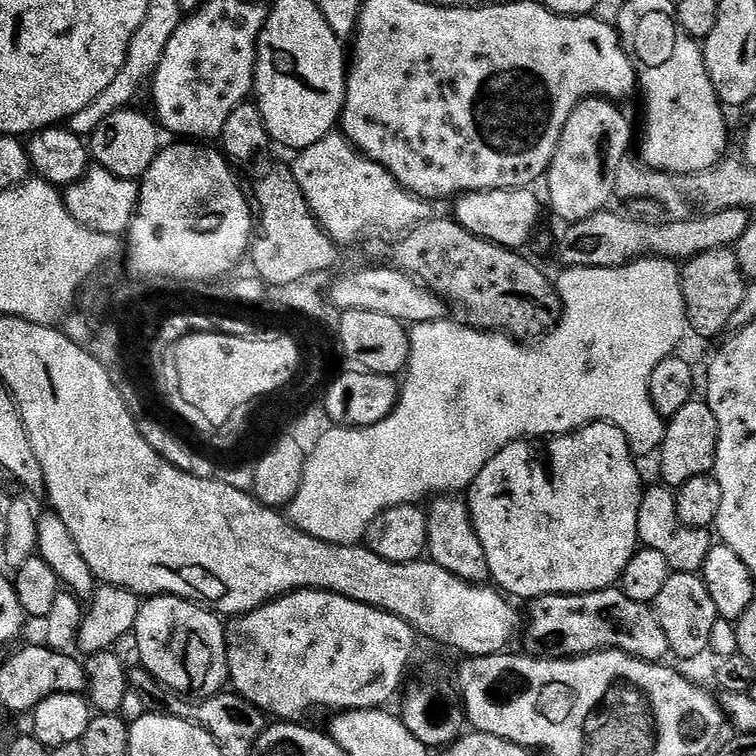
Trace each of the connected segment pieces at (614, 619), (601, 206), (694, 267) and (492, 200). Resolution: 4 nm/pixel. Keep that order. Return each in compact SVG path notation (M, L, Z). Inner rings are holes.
M619 587L574 596L540 596L531 601L529 608L532 609L528 616L526 612L526 627L522 632L523 651L529 656L539 656L541 660L570 660L573 656L611 650L637 656L651 664L669 659L666 634L662 622L658 622L655 607L626 598Z
M607 98L580 101L570 114L558 142L552 164L548 167L548 200L556 216L565 225L576 224L594 214L605 211L616 194L616 172L629 155L632 128L619 112L617 105Z
M715 248L706 250L706 254L698 254L683 265L680 281L689 329L708 340L722 335L726 330L728 332L734 318L734 310L742 306L746 287L746 277L740 269L735 251L732 248Z
M531 187L490 190L489 192L465 192L455 201L454 218L470 234L494 242L503 248L523 249L523 244L537 235L540 224L540 200Z

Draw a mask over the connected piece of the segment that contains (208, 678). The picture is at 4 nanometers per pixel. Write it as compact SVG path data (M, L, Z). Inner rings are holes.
M153 596L141 603L134 629L136 648L140 651L139 663L179 696L212 696L220 692L228 680L225 631L221 617L202 604L193 604L180 596Z

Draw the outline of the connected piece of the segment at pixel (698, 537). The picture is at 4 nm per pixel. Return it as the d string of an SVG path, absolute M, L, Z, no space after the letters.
M656 482L653 488L645 487L638 506L638 541L643 547L658 550L670 562L673 572L699 573L714 543L714 536L709 529L686 526L678 518L676 494L663 483Z

